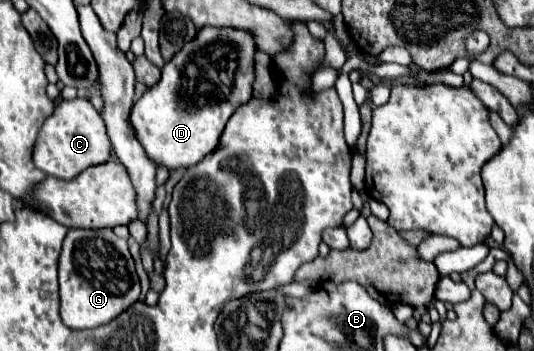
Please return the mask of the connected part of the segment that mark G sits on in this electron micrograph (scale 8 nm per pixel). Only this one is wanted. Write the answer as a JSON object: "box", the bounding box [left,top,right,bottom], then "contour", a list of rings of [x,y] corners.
{"box":[58,228,140,330],"contour":[[[112,228],[70,230],[64,238],[58,260],[60,282],[60,316],[72,330],[98,328],[120,316],[140,298],[140,280],[126,240],[118,238]]]}

